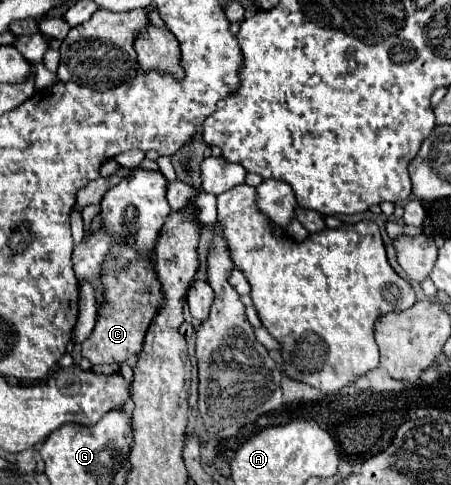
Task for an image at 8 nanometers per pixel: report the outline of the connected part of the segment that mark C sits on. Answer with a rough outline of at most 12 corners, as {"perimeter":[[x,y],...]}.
{"perimeter":[[115,245],[81,355],[125,363],[163,295],[153,263]]}

